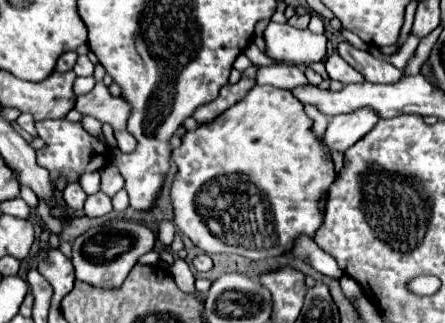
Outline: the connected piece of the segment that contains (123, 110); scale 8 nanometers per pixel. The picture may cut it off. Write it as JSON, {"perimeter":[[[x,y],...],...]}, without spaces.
{"perimeter":[[[97,82],[91,92],[77,96],[75,108],[81,114],[89,114],[105,124],[111,124],[121,152],[133,152],[137,148],[135,136],[127,130],[131,106],[123,96],[111,96],[109,88],[103,82]]]}

